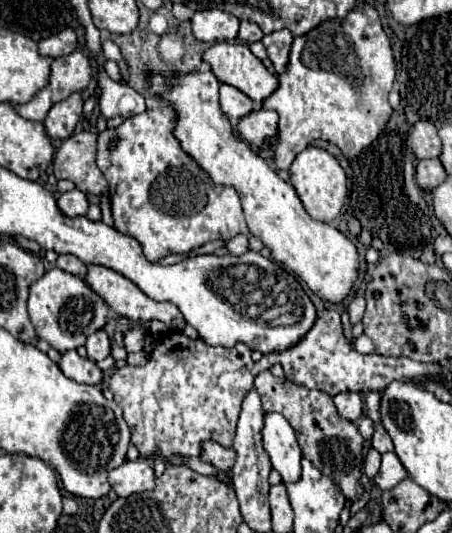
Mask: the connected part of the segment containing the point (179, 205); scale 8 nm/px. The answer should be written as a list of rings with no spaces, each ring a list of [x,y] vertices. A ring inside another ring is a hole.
[[[164,105],[98,135],[96,163],[110,185],[114,229],[136,237],[152,263],[172,253],[188,253],[208,241],[230,241],[238,233],[248,233],[236,189],[214,185],[200,165],[180,149],[172,127],[174,111]],[[112,137],[118,137],[114,151],[108,149]]]

